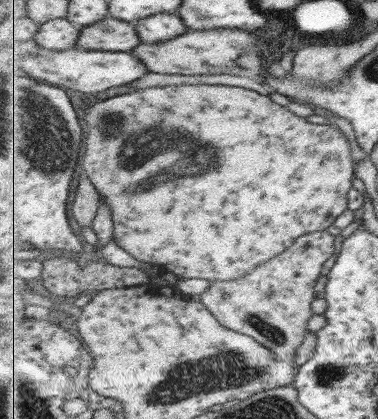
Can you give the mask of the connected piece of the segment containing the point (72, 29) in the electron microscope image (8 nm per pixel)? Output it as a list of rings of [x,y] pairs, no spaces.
[[[67,17],[53,19],[41,24],[33,46],[51,51],[70,51],[77,47],[81,30],[81,26],[75,25]]]

